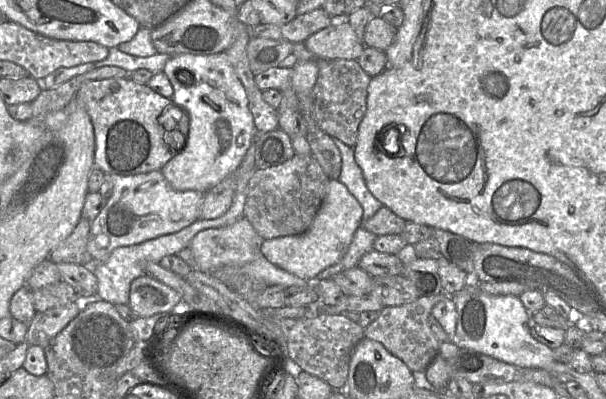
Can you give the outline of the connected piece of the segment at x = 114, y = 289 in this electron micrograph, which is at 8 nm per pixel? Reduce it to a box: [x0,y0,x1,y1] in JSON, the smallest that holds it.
[93,137,256,305]

